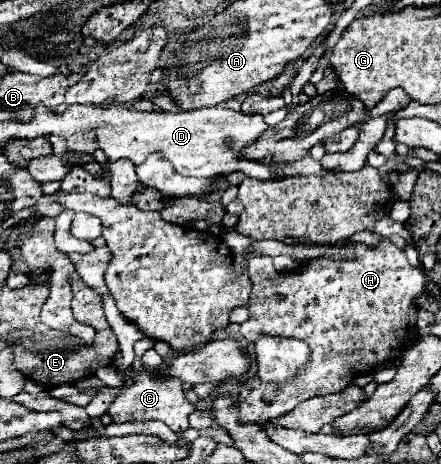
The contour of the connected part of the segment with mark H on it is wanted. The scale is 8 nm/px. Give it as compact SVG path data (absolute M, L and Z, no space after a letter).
M227 233L223 241L231 253L241 253L249 261L253 289L247 305L249 319L241 325L241 335L247 341L257 341L263 333L287 335L305 341L311 349L309 365L281 389L261 383L257 375L243 379L237 393L239 421L243 425L277 419L305 399L339 393L359 373L369 373L385 363L395 365L403 351L415 343L417 305L413 299L423 291L425 273L411 267L403 249L389 239L381 239L375 247L359 245L363 253L357 251L351 259L311 259L309 265L291 273L277 273L271 257L251 255L251 239L241 233Z

